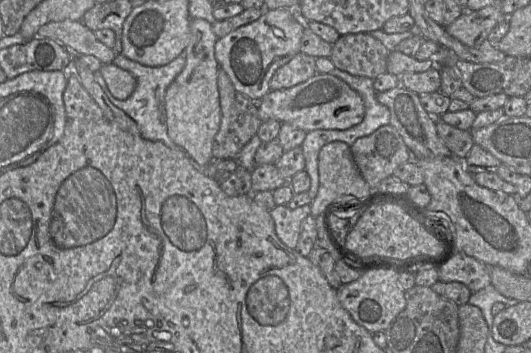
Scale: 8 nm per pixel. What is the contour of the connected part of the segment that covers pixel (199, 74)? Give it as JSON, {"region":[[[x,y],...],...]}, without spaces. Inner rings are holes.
{"region":[[[191,19],[185,66],[165,94],[168,136],[200,165],[209,164],[214,159],[212,146],[221,122],[217,84],[219,65],[215,58],[217,39],[211,23],[204,19]]]}

